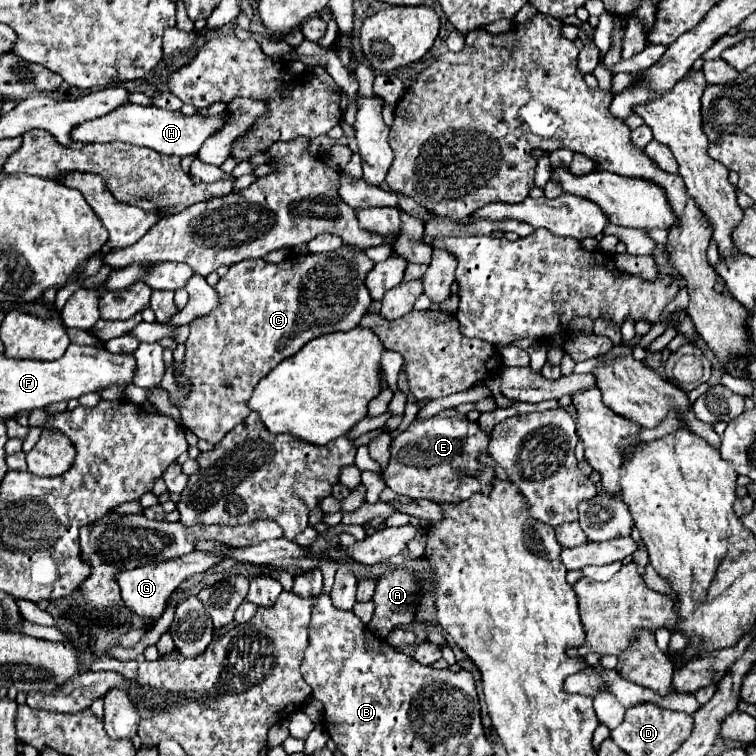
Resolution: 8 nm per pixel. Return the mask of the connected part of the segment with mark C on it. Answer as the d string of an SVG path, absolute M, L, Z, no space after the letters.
M346 246L336 252L290 256L280 264L270 264L262 258L232 264L226 276L222 276L216 284L216 292L222 298L220 308L190 322L184 370L180 378L180 382L192 384L188 400L180 406L184 426L208 442L220 442L226 432L242 424L250 414L248 398L252 396L256 384L272 372L272 368L276 368L284 358L296 354L312 338L346 332L358 326L360 318L372 304L370 292L364 286L364 278L372 268L374 262L366 254L356 256Z

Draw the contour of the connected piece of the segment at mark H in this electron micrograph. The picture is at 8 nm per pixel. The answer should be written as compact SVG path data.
M124 104L102 118L88 120L88 122L80 124L78 128L74 128L72 140L76 140L76 142L78 140L80 142L128 142L134 146L152 148L160 154L184 158L188 154L196 154L200 150L200 146L204 144L204 140L208 136L214 136L216 132L220 132L220 128L224 128L224 124L228 124L228 110L224 110L222 114L216 114L216 116L200 116L200 114L184 116L182 112L162 110L156 106Z

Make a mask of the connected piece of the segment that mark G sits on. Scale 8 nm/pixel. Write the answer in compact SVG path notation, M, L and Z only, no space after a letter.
M192 550L192 552L184 554L184 556L178 556L176 560L166 560L166 562L160 562L160 564L148 564L148 566L140 566L140 568L134 568L134 570L128 570L128 572L120 572L116 576L116 582L118 582L120 590L122 590L122 598L124 598L126 606L134 614L138 614L140 618L156 622L162 616L170 594L178 588L178 584L184 578L188 578L188 576L192 576L196 572L204 572L204 570L216 566L220 560L222 560L220 554Z

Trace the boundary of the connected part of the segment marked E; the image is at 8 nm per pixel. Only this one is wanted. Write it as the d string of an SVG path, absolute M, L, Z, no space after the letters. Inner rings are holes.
M444 410L424 422L412 422L408 430L392 440L392 456L384 470L384 480L396 494L406 494L414 500L426 498L436 504L458 504L472 494L488 494L496 472L492 466L484 466L478 458L488 452L490 436L492 434L482 430L478 422L470 422L454 410Z

